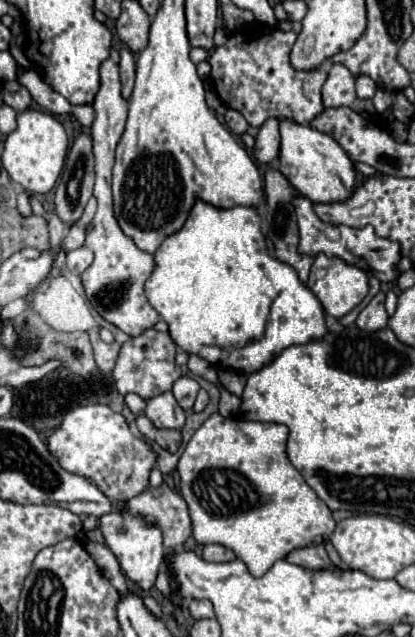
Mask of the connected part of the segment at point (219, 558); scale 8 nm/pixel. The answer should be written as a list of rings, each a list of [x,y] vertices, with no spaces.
[[[208,544],[202,550],[202,558],[208,560],[208,562],[230,562],[236,556],[234,556],[232,550],[228,550],[228,548],[220,546],[220,544]]]

